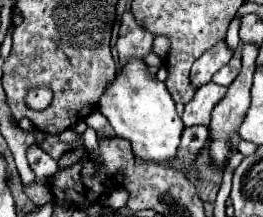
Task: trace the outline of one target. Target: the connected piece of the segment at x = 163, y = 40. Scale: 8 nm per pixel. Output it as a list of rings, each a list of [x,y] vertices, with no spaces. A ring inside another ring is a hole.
[[[156,36],[154,40],[154,46],[152,46],[152,52],[158,54],[162,58],[162,62],[166,64],[166,58],[170,54],[170,40],[166,36]]]

